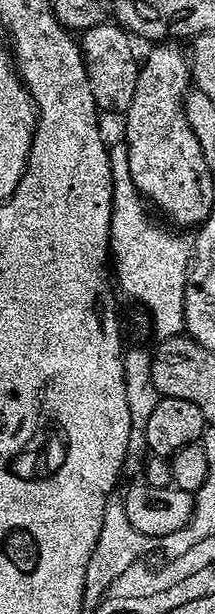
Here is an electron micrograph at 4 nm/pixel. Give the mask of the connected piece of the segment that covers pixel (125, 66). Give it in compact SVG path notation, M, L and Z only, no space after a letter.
M104 23L92 29L82 30L81 48L83 59L87 63L89 85L93 91L96 107L104 114L126 114L133 99L141 61L138 56L135 58L135 49L131 46L130 40L132 41L132 38L127 30L118 23Z

